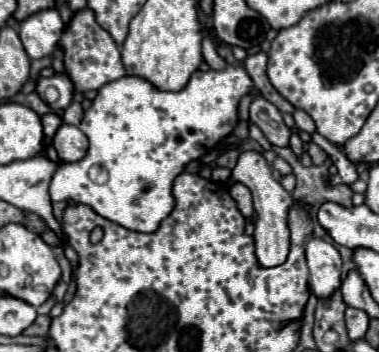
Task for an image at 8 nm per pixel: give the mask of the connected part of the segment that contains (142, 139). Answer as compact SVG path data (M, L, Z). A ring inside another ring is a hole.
M231 64L225 70L197 70L181 92L161 92L149 82L143 82L143 78L131 76L109 82L99 90L97 98L79 124L81 132L89 140L87 156L79 162L59 164L49 186L51 200L85 204L99 216L133 232L155 232L161 220L165 220L175 208L173 180L185 172L189 162L199 160L207 152L207 146L219 146L235 130L239 122L239 100L251 88L253 80L239 64Z

